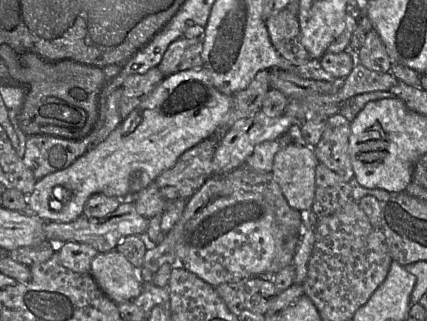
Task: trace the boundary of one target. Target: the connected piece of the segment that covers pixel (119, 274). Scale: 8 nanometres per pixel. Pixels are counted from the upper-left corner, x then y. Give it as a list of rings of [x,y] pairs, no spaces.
[[[117,250],[98,253],[92,261],[91,275],[116,304],[133,301],[142,291],[137,268]]]

